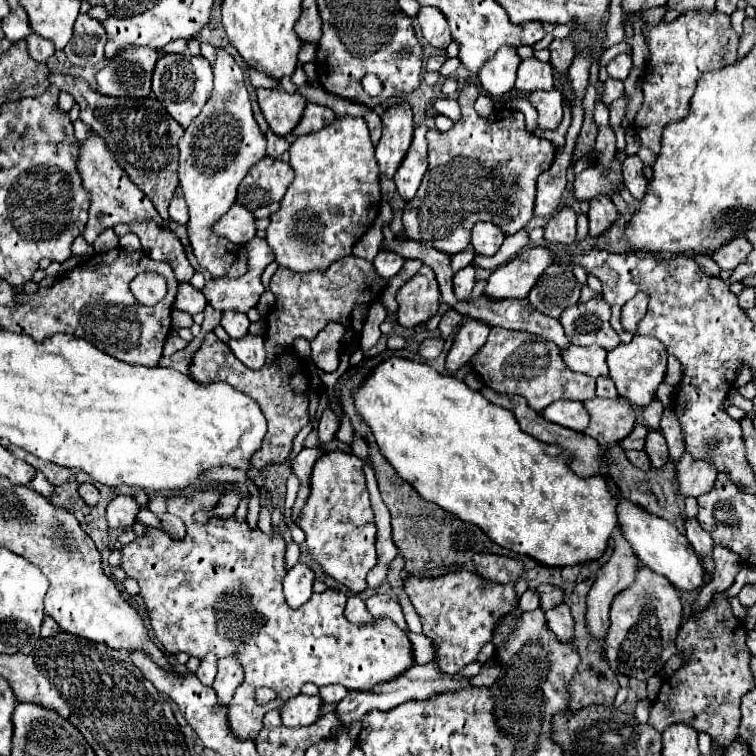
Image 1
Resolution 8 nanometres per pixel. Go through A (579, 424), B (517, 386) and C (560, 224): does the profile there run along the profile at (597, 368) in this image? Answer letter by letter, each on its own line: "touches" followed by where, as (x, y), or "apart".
A: apart
B: touches (573, 370)
C: apart

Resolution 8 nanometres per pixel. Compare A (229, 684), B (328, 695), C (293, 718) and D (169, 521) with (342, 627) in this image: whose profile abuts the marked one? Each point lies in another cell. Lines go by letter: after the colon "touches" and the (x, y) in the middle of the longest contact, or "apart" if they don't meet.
A: touches (241, 667)
B: touches (336, 684)
C: touches (289, 699)
D: touches (183, 523)

